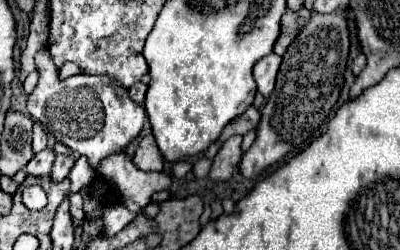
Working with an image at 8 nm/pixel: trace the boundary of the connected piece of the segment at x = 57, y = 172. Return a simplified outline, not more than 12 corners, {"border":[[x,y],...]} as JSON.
{"border":[[56,154],[52,176],[56,182],[70,174],[78,156]]}

